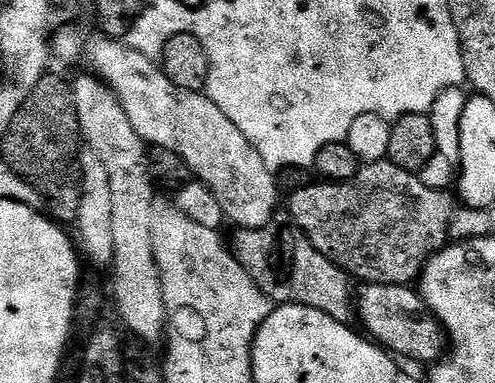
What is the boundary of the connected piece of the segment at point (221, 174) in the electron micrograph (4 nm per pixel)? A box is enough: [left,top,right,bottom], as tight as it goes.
[51,32,279,229]

